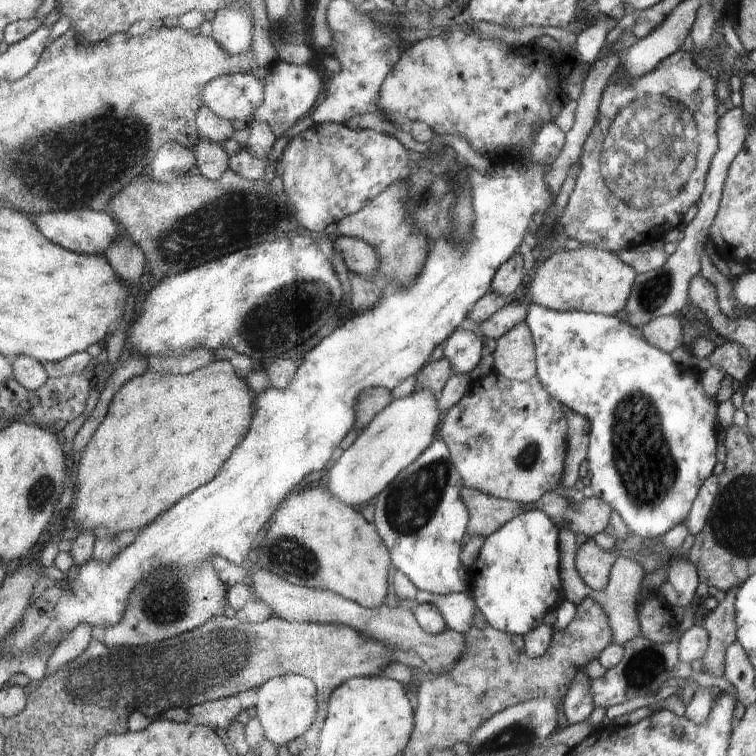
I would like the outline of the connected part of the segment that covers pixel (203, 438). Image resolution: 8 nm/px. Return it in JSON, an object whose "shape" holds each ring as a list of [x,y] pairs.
{"shape":[[[222,360],[186,376],[146,371],[124,384],[112,401],[104,424],[98,428],[84,458],[78,463],[78,498],[68,522],[82,525],[84,531],[81,534],[97,534],[100,528],[110,528],[114,534],[124,530],[141,533],[184,496],[216,480],[224,462],[244,442],[250,430],[252,394],[244,380],[238,366]]]}

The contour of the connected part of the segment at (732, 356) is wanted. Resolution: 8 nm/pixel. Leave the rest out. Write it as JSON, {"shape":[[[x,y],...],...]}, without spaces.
{"shape":[[[726,341],[726,343],[717,346],[710,356],[706,356],[704,360],[698,360],[693,356],[692,367],[698,369],[701,374],[710,366],[720,366],[726,375],[739,384],[745,377],[748,378],[751,370],[750,361],[743,360],[739,354],[740,346],[734,341]]]}

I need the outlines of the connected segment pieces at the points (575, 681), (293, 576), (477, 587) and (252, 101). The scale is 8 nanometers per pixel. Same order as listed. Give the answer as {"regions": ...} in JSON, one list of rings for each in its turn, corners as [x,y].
{"regions":[[[[584,670],[572,679],[564,702],[564,715],[569,725],[584,722],[594,710],[592,694],[590,694],[590,679]]],[[[323,483],[303,485],[294,494],[290,494],[284,506],[276,510],[273,522],[265,529],[255,544],[258,562],[260,566],[264,566],[262,569],[294,585],[334,592],[369,609],[378,608],[390,601],[388,572],[391,554],[388,554],[388,547],[379,534],[378,527],[368,524],[360,509],[334,498],[334,494],[330,494]]],[[[534,510],[524,511],[486,537],[484,546],[480,548],[480,554],[471,569],[474,580],[470,595],[490,627],[523,637],[531,630],[538,628],[546,612],[558,606],[563,589],[563,584],[560,584],[562,574],[558,574],[558,562],[562,562],[562,559],[558,558],[559,534],[560,532],[556,530],[554,522],[548,518],[548,515]]],[[[251,73],[226,75],[210,82],[204,102],[226,120],[248,122],[264,100],[264,82]]]]}

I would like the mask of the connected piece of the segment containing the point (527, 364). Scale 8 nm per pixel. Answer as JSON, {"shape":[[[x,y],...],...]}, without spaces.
{"shape":[[[526,321],[519,322],[502,338],[496,339],[492,358],[494,372],[502,374],[508,380],[526,382],[537,376],[535,343]]]}

